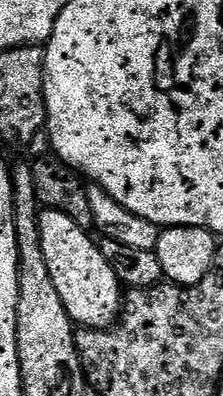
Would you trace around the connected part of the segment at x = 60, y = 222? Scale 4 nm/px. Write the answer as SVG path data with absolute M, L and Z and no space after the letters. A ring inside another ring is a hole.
M44 210L40 215L40 239L42 256L46 256L46 268L50 268L50 280L66 304L66 312L77 327L90 330L106 330L120 317L122 287L114 276L106 256L102 256L99 245L92 242L93 235L82 229L66 212Z

